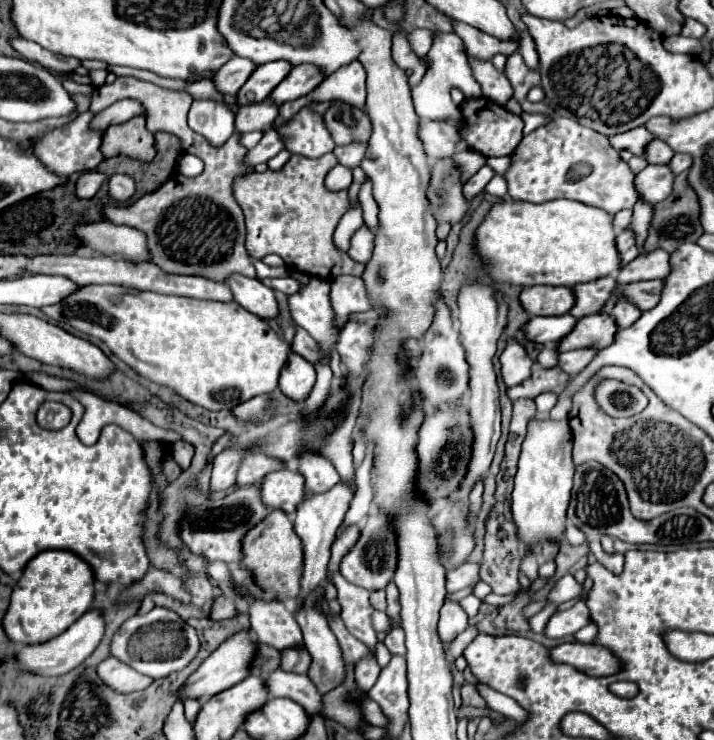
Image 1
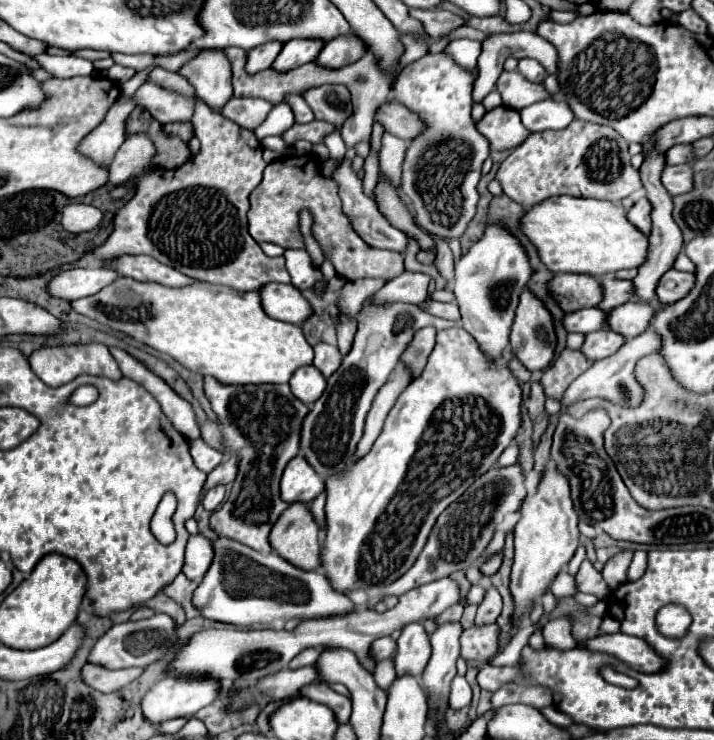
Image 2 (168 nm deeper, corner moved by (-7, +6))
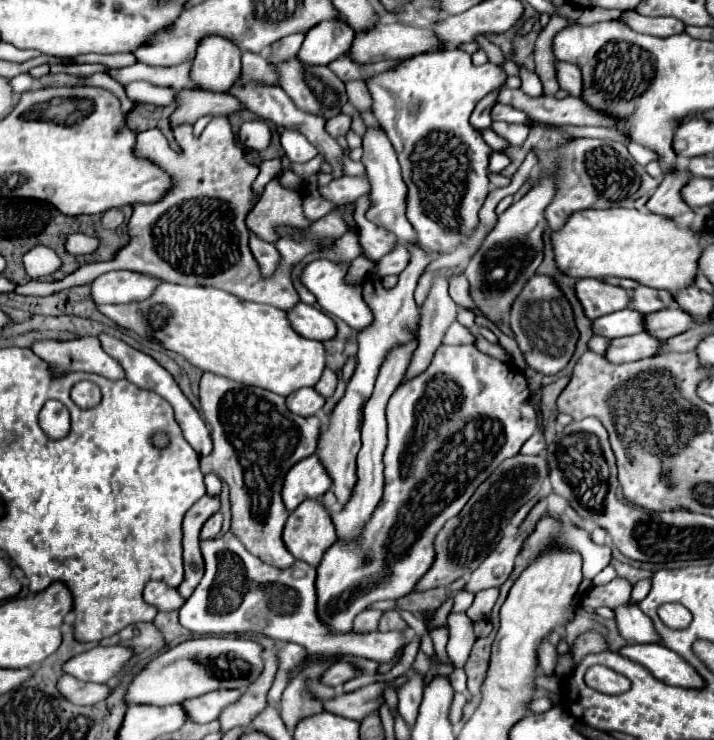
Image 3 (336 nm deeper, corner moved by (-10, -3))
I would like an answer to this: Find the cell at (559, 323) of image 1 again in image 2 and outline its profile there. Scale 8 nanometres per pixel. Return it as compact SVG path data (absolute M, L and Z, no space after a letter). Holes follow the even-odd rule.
M591 307L591 309L579 309L573 313L565 313L563 327L567 333L591 333L605 327L605 311Z

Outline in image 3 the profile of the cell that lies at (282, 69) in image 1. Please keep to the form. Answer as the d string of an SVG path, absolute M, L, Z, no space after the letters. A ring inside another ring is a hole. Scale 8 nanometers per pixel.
M342 18L338 20L324 20L316 24L306 34L306 40L298 52L302 64L330 64L332 60L344 56L350 50L354 40L354 30L346 26ZM340 30L340 34L336 34Z

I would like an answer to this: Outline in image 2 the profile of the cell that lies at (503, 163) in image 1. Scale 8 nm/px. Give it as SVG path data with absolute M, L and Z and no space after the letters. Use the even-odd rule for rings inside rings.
M455 39L445 47L443 53L451 55L451 59L455 59L455 63L459 63L459 67L463 67L465 71L477 71L477 57L481 53L481 43L471 39Z

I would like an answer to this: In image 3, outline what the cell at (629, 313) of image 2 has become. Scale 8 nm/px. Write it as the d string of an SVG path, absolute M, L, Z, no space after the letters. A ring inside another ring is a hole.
M672 306L654 314L646 314L646 332L660 340L668 340L672 336L686 332L694 324L694 320L696 318L684 312L682 308Z

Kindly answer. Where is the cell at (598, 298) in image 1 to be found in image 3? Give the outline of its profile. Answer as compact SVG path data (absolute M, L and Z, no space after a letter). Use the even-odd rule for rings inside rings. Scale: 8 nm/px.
M638 286L636 290L630 292L630 296L632 296L632 308L648 314L676 306L674 294L670 290L654 290L648 286Z

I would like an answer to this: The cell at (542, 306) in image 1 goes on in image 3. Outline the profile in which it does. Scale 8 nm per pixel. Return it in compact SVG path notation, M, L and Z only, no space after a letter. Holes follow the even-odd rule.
M582 278L576 284L576 296L580 298L584 312L590 320L612 314L616 310L624 310L632 304L630 294L624 288L606 284L598 278Z

